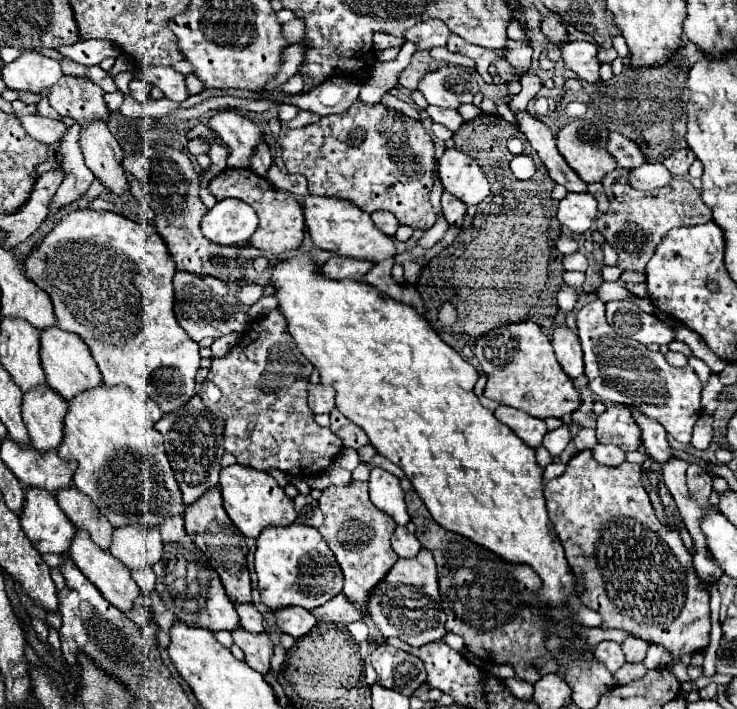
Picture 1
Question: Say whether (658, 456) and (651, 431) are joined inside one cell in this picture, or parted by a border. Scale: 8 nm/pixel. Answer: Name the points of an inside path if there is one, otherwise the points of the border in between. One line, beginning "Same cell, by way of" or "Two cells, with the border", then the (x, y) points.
Same cell, by way of (655, 453)

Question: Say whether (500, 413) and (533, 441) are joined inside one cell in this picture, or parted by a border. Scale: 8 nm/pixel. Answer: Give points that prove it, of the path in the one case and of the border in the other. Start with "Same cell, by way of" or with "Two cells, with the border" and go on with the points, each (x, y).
Same cell, by way of (517, 428)

